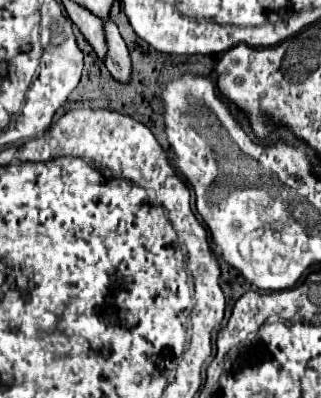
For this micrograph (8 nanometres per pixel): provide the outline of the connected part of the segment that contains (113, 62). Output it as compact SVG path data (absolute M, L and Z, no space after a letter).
M105 17L103 25L105 25L105 41L107 41L105 67L109 69L109 73L115 79L127 81L129 73L131 73L131 59L129 59L127 45L125 45L123 37L119 35L117 25L111 21L111 17Z

